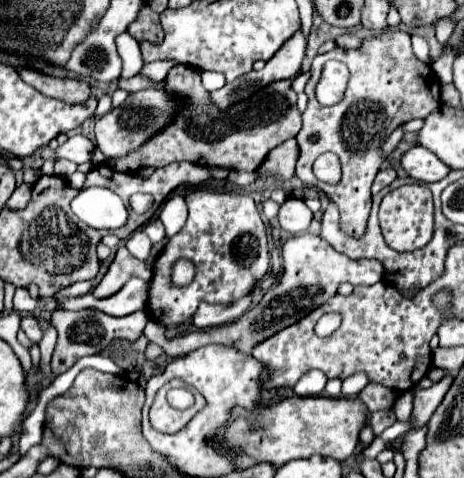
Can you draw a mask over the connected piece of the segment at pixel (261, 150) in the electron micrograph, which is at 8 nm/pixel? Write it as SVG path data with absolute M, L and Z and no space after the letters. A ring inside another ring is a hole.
M177 65L169 70L165 78L165 90L171 90L171 94L183 98L183 110L179 112L179 116L175 116L175 122L171 122L171 126L163 130L163 134L155 134L151 142L145 142L143 146L139 146L139 150L127 154L127 158L111 158L109 166L119 172L137 172L141 164L163 168L171 162L187 160L199 166L255 172L269 150L297 136L297 132L301 130L297 94L291 88L291 82L295 78L297 76L271 82L255 92L251 98L229 106L227 110L219 110L215 102L211 102L211 94L205 92L205 88L201 86L201 71L193 66Z

